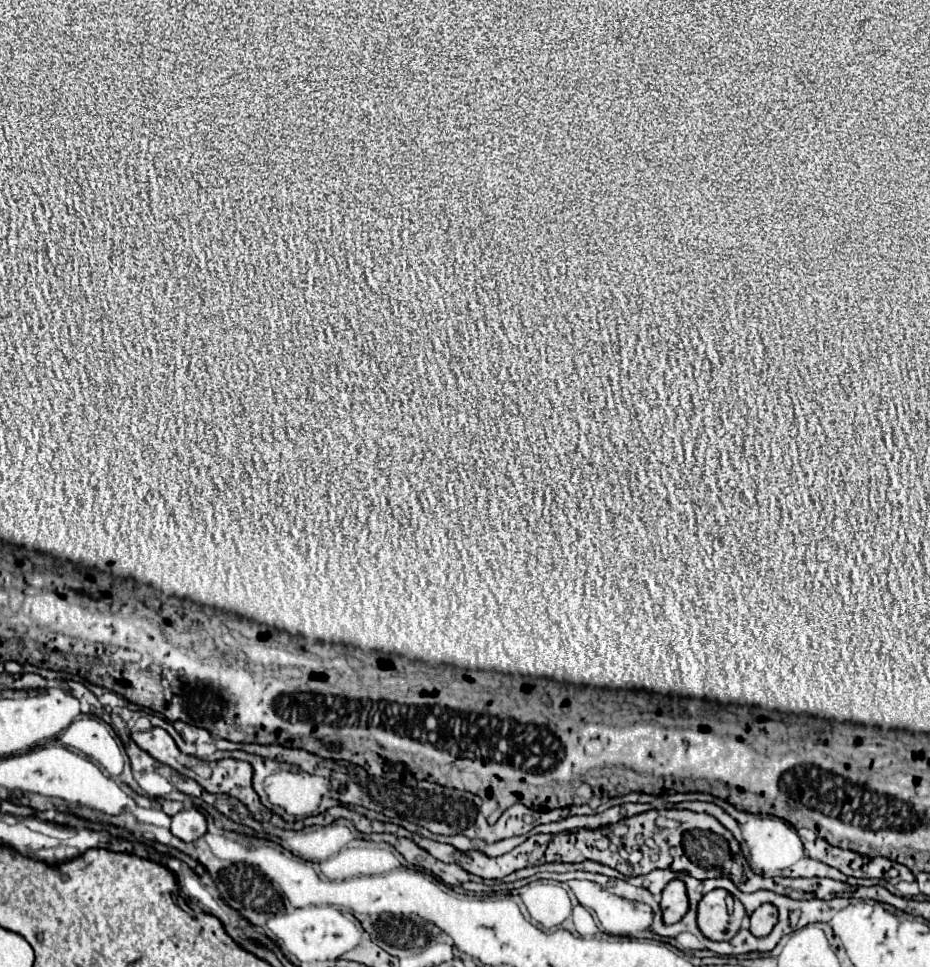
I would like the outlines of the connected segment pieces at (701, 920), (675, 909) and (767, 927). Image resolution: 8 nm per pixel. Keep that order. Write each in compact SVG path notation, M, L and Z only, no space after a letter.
M714 889L706 893L698 905L698 927L712 941L732 939L738 933L740 923L746 915L744 905L738 899L736 899L734 915L728 915L728 909L726 909L728 895L730 893L724 889Z
M672 879L664 891L662 891L662 901L660 901L662 913L664 913L664 923L676 923L680 921L686 911L688 911L688 895L686 895L686 885L680 879Z
M770 903L760 905L752 915L750 915L750 931L756 937L766 937L774 925L778 923L778 909Z

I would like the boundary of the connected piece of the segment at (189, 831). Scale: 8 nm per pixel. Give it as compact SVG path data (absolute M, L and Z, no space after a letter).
M194 807L194 809L182 809L172 817L172 835L180 837L182 841L190 843L200 839L206 833L206 817Z

